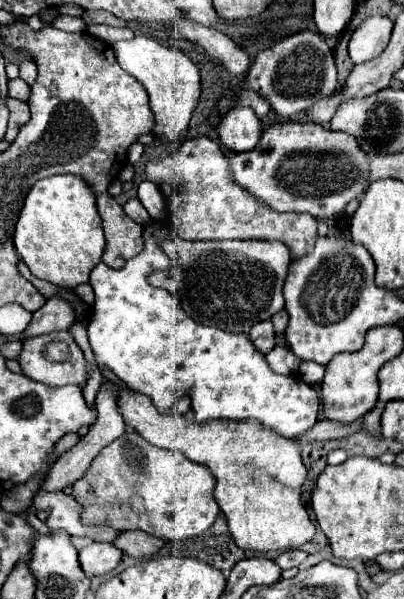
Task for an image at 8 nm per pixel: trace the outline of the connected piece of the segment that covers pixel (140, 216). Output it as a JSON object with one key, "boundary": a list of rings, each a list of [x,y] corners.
{"boundary":[[[130,199],[130,201],[124,205],[124,211],[126,211],[126,215],[128,215],[130,219],[134,219],[134,221],[140,223],[140,225],[146,225],[146,223],[150,221],[150,215],[148,215],[148,211],[144,209],[144,205],[140,203],[140,199]]]}

